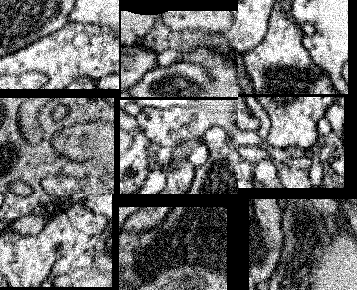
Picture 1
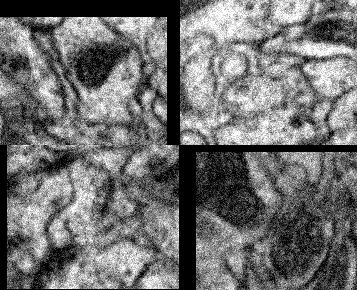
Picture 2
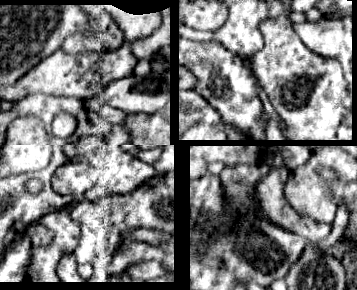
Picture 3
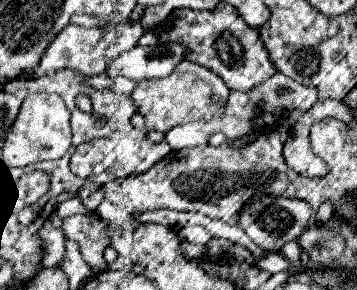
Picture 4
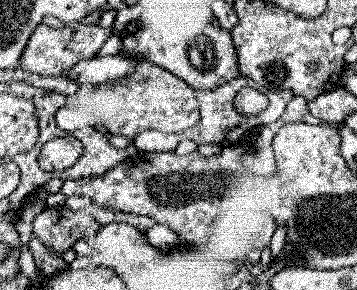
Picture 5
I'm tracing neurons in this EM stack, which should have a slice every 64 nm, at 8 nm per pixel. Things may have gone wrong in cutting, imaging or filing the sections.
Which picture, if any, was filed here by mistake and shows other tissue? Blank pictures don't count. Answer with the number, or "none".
none

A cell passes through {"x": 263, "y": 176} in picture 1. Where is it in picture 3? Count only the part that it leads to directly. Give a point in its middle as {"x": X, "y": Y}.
{"x": 317, "y": 283}

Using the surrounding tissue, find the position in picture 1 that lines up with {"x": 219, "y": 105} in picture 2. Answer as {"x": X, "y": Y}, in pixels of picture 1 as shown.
{"x": 47, "y": 154}

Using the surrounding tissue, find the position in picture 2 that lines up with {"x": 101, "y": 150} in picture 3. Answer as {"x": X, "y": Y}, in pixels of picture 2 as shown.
{"x": 267, "y": 108}

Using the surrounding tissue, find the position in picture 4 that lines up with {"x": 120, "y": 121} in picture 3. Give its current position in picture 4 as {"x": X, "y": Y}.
{"x": 137, "y": 89}

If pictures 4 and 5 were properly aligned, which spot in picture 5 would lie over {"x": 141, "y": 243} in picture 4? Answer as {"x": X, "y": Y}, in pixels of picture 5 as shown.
{"x": 104, "y": 244}

